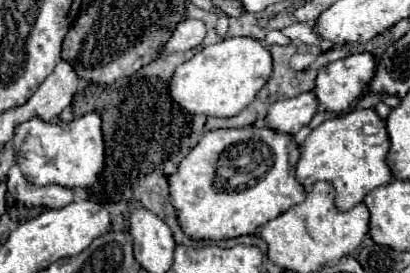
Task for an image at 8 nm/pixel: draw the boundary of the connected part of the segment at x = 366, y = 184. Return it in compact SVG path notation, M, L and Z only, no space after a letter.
M373 108L353 110L339 118L325 120L317 126L301 146L301 158L297 162L297 180L309 190L315 182L327 180L335 186L335 204L339 210L349 210L363 202L365 194L377 186L389 184L393 174L385 162L389 152L389 136L385 120Z

